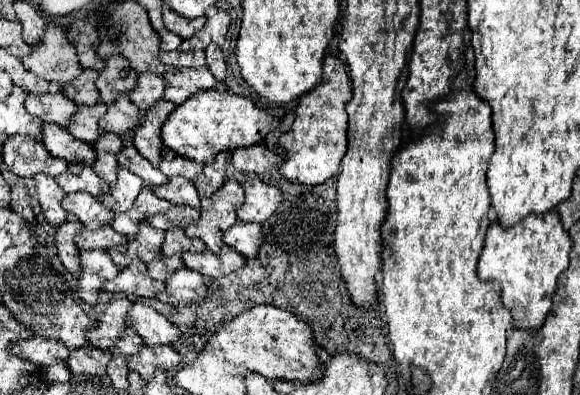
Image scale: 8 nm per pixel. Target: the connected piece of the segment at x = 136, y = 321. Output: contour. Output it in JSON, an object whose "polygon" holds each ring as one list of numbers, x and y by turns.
{"polygon":[[133,302,129,308,127,326,133,328,149,346,171,344,175,338,179,338,179,330,165,316,141,302]]}

